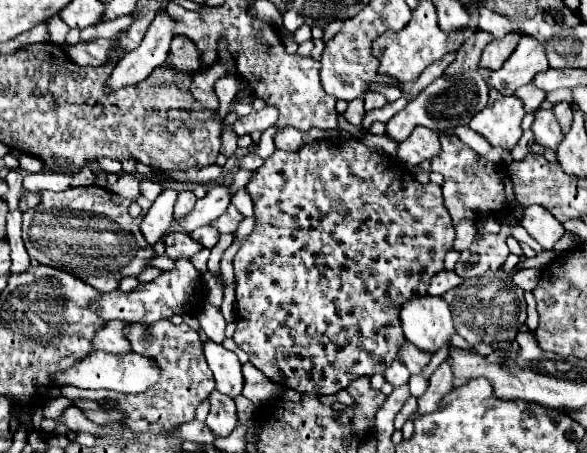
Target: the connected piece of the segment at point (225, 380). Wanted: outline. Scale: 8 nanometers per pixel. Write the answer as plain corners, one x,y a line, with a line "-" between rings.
212,340
204,342
204,356
214,372
216,390
228,396
238,396
242,392
242,370
240,360
232,350
226,350
222,344
216,344

